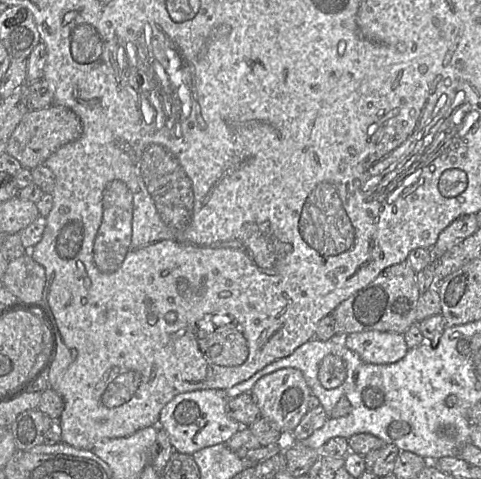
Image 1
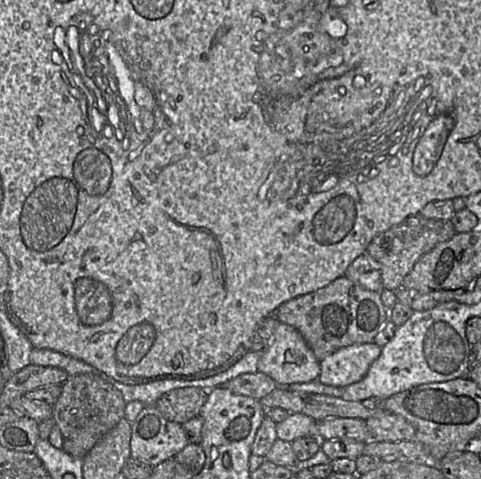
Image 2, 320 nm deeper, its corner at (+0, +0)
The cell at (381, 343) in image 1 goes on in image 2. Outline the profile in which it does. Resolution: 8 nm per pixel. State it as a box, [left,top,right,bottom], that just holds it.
[318,342,381,387]

